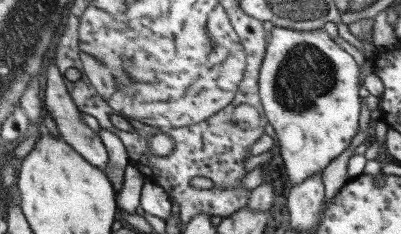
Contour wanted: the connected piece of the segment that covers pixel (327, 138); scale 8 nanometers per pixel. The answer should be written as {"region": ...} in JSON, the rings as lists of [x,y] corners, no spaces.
{"region":[[[273,26],[272,30],[270,30],[270,37],[266,44],[265,56],[262,58],[258,73],[259,100],[264,116],[276,134],[276,146],[278,146],[278,154],[280,154],[280,158],[282,158],[282,166],[284,166],[284,170],[286,170],[286,176],[288,176],[291,185],[298,185],[304,182],[306,178],[310,178],[312,174],[316,174],[316,172],[321,173],[338,154],[342,154],[342,152],[348,148],[352,136],[356,134],[360,110],[360,96],[358,96],[358,85],[360,83],[359,70],[354,60],[350,57],[350,54],[344,52],[340,46],[335,44],[322,28],[318,28],[318,30],[308,30],[308,32],[300,32],[300,30],[290,30],[290,28]]]}

